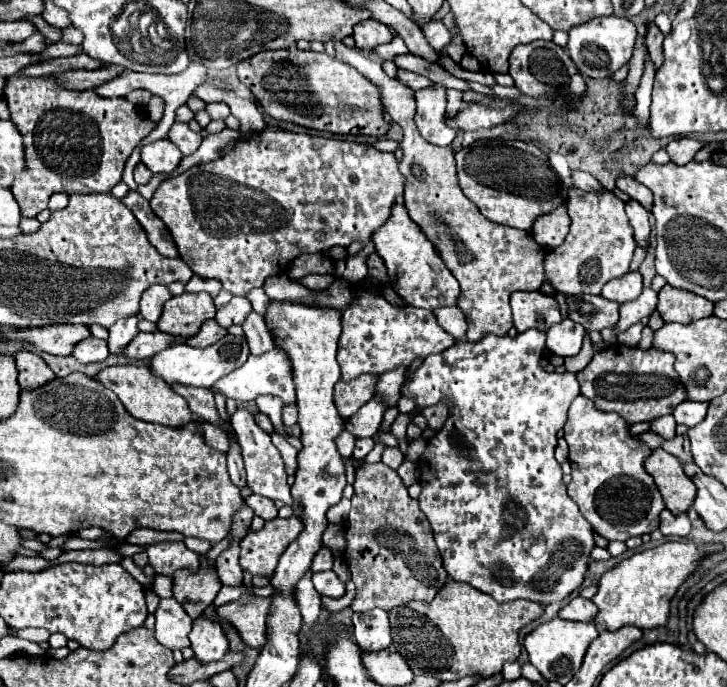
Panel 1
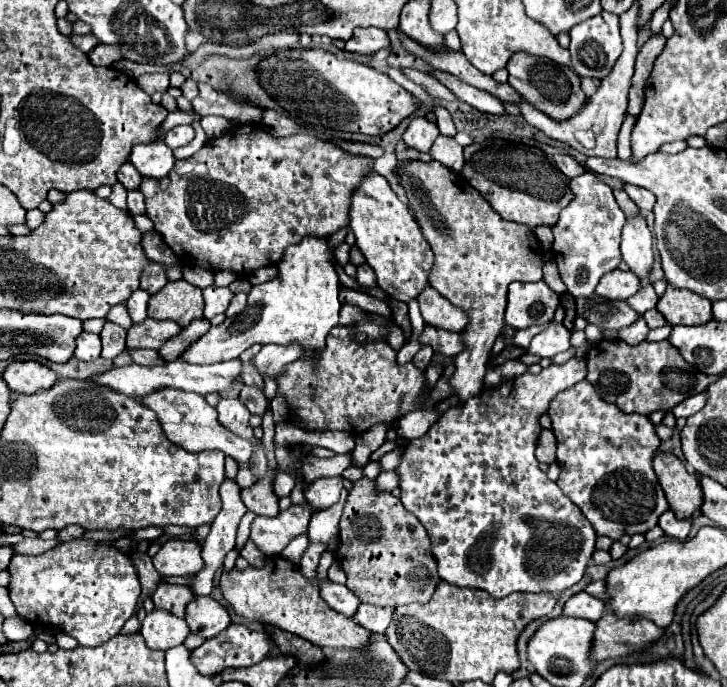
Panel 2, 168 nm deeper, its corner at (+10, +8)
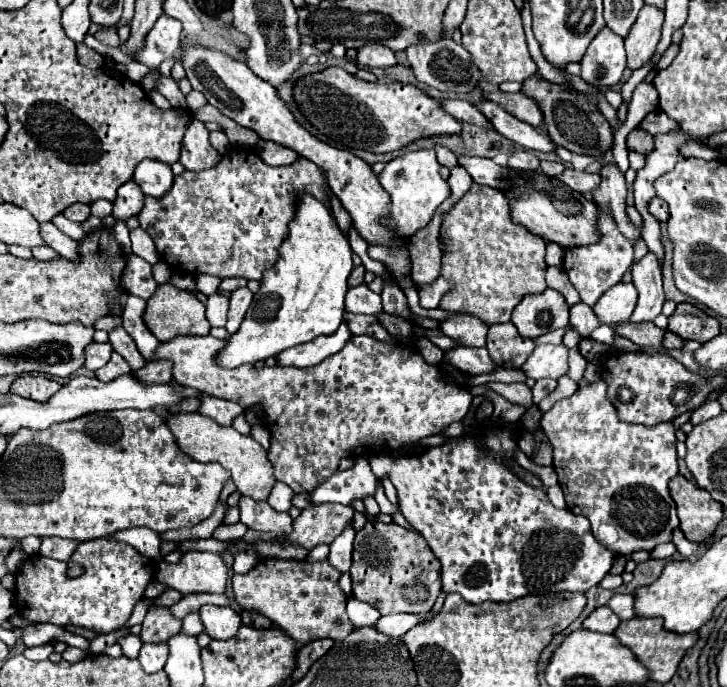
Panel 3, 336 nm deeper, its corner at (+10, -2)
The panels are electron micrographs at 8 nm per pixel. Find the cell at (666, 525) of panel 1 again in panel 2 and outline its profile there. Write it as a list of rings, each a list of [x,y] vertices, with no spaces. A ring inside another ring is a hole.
[[[670,510],[660,516],[658,526],[660,526],[668,536],[678,538],[678,540],[686,540],[688,534],[690,534],[690,528],[692,528],[690,520],[678,520]]]

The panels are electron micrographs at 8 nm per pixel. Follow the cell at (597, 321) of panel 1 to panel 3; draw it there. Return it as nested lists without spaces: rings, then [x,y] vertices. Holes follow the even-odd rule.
[[[622,324],[620,328],[614,328],[614,332],[622,338],[632,340],[638,346],[654,346],[660,344],[662,340],[662,330],[656,328],[654,324]]]

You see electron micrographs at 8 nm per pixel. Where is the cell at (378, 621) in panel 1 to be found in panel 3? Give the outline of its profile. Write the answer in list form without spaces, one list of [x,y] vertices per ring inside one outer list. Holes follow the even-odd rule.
[[[390,614],[390,616],[382,616],[374,626],[378,632],[384,632],[386,636],[398,638],[406,634],[410,628],[414,628],[418,622],[420,622],[420,616],[416,614]]]

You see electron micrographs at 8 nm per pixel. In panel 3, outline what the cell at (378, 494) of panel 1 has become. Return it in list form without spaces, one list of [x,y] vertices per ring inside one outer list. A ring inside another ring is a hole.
[[[368,522],[356,532],[350,576],[354,598],[374,606],[380,614],[404,612],[426,616],[442,592],[440,562],[434,558],[424,536],[396,522]]]

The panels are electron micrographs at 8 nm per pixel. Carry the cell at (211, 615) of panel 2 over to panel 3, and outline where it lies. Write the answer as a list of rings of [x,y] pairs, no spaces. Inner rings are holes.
[[[204,606],[200,608],[200,618],[204,624],[204,632],[216,640],[232,638],[240,628],[240,616],[232,608]]]

